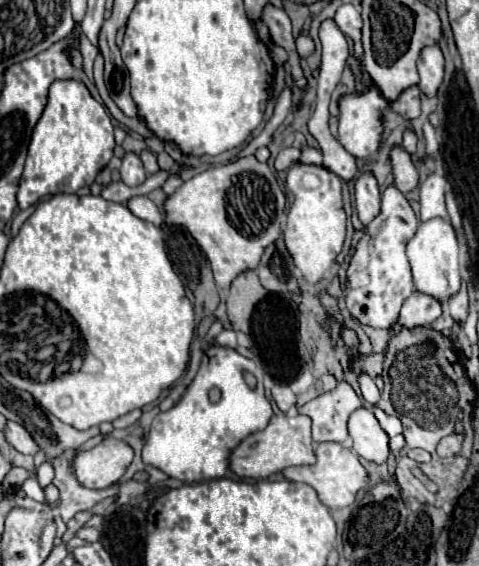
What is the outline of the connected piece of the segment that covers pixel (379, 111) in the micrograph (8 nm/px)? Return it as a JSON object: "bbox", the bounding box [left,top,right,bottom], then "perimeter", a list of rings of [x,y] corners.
{"bbox":[339,81,389,159],"perimeter":[[[371,81],[363,87],[365,93],[345,93],[339,97],[339,143],[357,159],[369,159],[381,147],[383,139],[383,113],[389,109],[389,101],[381,95],[379,87]]]}

